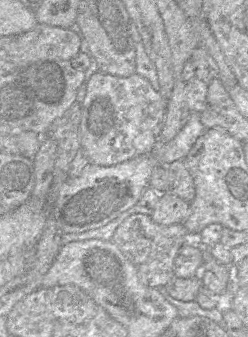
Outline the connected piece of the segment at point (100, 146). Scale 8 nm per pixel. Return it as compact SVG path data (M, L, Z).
M95 72L87 83L81 103L81 148L90 163L113 166L149 154L159 142L167 101L138 74L117 77Z

